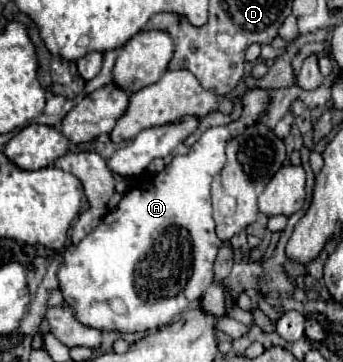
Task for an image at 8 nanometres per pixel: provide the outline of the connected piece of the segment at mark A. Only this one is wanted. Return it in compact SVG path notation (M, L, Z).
M268 89L246 91L246 95L242 97L242 117L226 125L206 129L200 139L192 143L186 155L174 155L172 161L150 181L126 191L118 207L108 213L90 235L86 235L78 245L70 245L66 249L62 265L58 269L58 281L66 303L78 311L78 319L84 325L102 331L116 329L124 333L150 331L160 325L172 323L174 317L178 317L206 293L214 277L212 265L222 245L222 241L214 233L210 183L214 175L224 167L224 149L228 141L254 125L268 111L268 103Z

